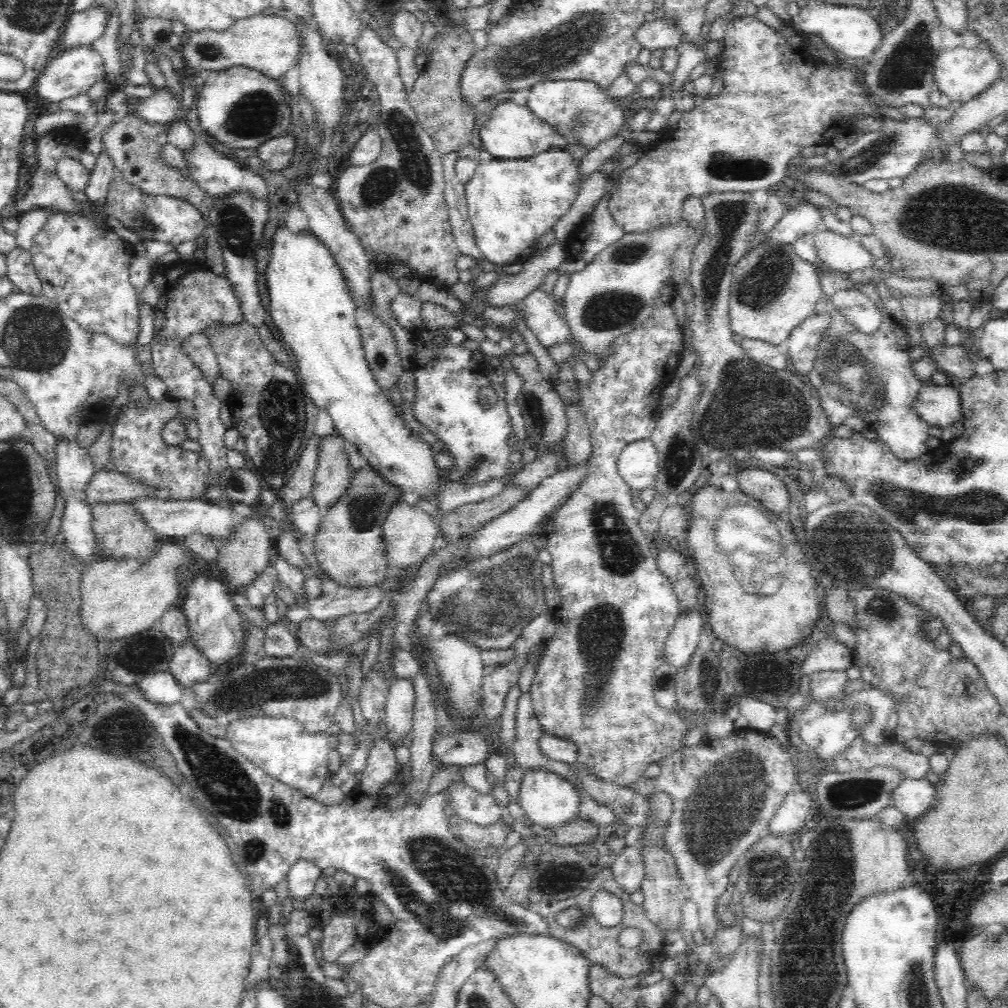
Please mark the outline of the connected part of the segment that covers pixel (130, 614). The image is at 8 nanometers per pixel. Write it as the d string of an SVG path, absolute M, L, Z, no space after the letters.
M181 543L164 544L146 562L137 562L133 558L103 558L88 563L79 580L80 616L84 630L98 642L114 642L148 630L159 621L170 607L180 601L178 570L186 568L186 564L194 564L194 559L184 547Z

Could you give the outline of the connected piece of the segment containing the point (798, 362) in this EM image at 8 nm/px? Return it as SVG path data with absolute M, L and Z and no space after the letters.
M827 314L810 315L804 322L793 328L787 338L789 369L804 378L813 368L818 357L820 336L829 327Z

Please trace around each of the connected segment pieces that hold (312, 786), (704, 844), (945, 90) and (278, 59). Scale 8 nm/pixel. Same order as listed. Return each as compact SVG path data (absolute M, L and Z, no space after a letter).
M260 716L252 719L236 720L228 724L228 738L232 747L246 760L250 760L258 768L261 768L268 776L275 778L296 789L302 796L310 798L318 792L326 782L331 779L331 772L328 769L328 754L332 750L328 744L328 734L309 734L304 731L304 727L293 719L272 718L270 716Z
M734 728L733 734L727 738L706 741L705 745L703 745L701 742L697 746L684 747L682 750L678 750L678 752L674 752L674 754L670 754L670 756L666 756L666 758L662 758L662 762L658 762L658 765L662 769L662 772L660 772L658 776L651 779L642 777L640 780L634 781L628 787L632 791L645 796L651 795L652 793L658 791L664 791L670 795L670 798L672 799L672 816L670 816L670 823L664 836L666 847L668 847L668 851L670 851L672 856L674 856L676 866L678 867L678 874L681 876L682 880L686 882L688 888L690 888L690 896L688 900L693 901L698 906L697 910L699 914L700 930L703 932L705 940L712 942L712 938L714 938L716 930L718 930L720 927L715 911L715 905L718 898L720 898L720 895L727 889L727 887L729 887L729 873L734 865L736 865L739 861L742 861L742 856L754 843L768 835L767 829L770 824L770 820L772 820L772 817L780 808L785 796L794 789L798 788L796 780L796 764L794 763L794 758L792 755L790 755L786 750L783 750L783 748L780 748L780 745L775 738L769 737L767 734L759 733L758 730L751 728Z
M982 42L972 48L958 45L943 48L933 68L933 82L948 101L958 100L966 103L976 98L983 90L994 84L1001 76L1002 67L998 57L989 46Z
M273 13L234 22L228 30L202 30L192 33L182 43L177 60L189 73L207 74L230 67L244 66L256 69L267 77L277 79L298 62L302 50L302 35L295 22Z

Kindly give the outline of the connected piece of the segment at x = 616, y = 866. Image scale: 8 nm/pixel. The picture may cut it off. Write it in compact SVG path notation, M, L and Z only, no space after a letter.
M637 845L624 847L620 856L611 864L613 877L618 886L632 895L641 890L641 882L645 875L642 855Z

